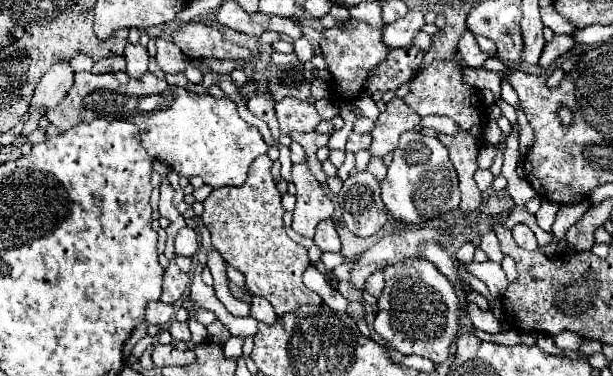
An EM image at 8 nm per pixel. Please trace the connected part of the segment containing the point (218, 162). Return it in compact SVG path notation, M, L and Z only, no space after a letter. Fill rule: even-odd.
M80 72L74 76L74 86L66 98L48 110L46 118L60 132L94 118L130 120L140 128L142 146L152 158L168 162L180 176L200 176L212 188L242 186L252 160L268 152L258 128L248 126L238 116L236 104L230 98L192 94L184 88L168 86L166 80L150 72L140 80L130 78L126 72Z

